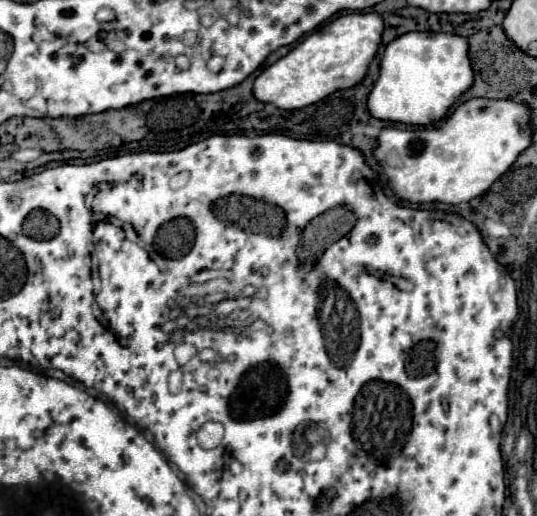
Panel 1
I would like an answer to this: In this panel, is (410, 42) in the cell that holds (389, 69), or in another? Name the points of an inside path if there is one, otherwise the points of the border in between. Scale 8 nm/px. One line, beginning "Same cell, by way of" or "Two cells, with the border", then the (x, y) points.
Same cell, by way of (391, 50)

